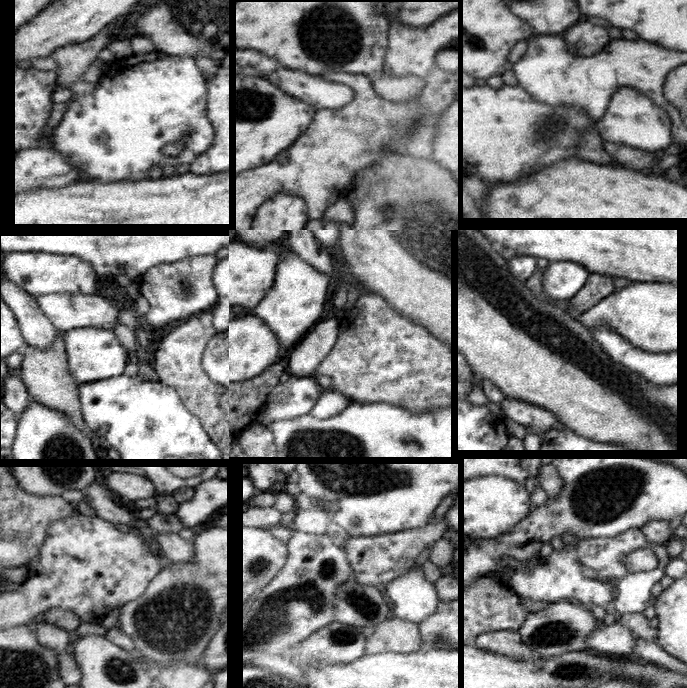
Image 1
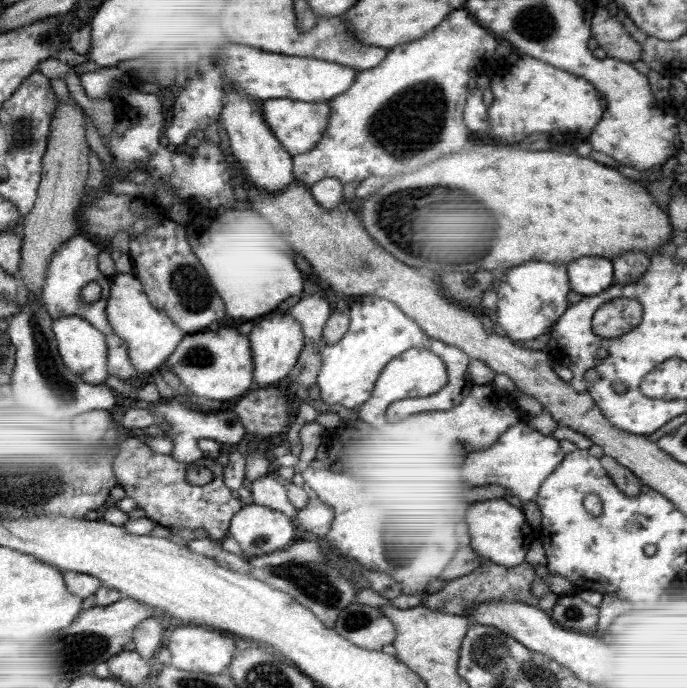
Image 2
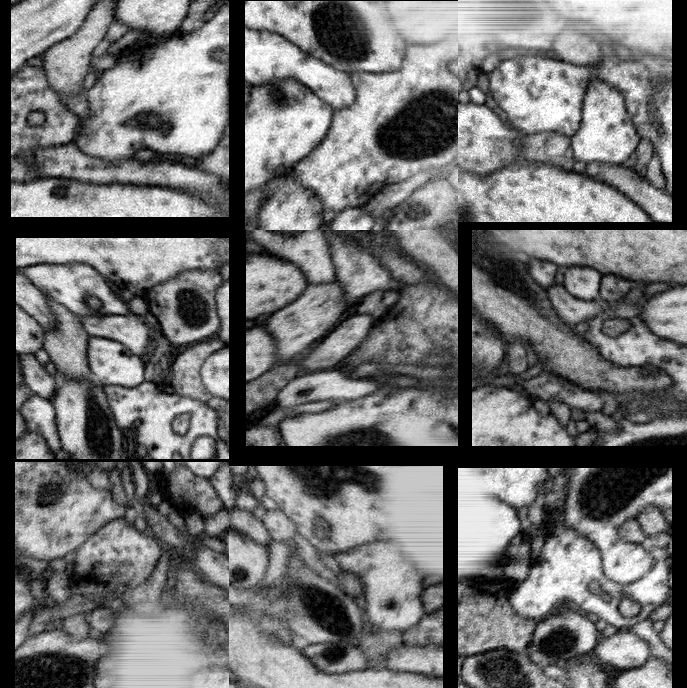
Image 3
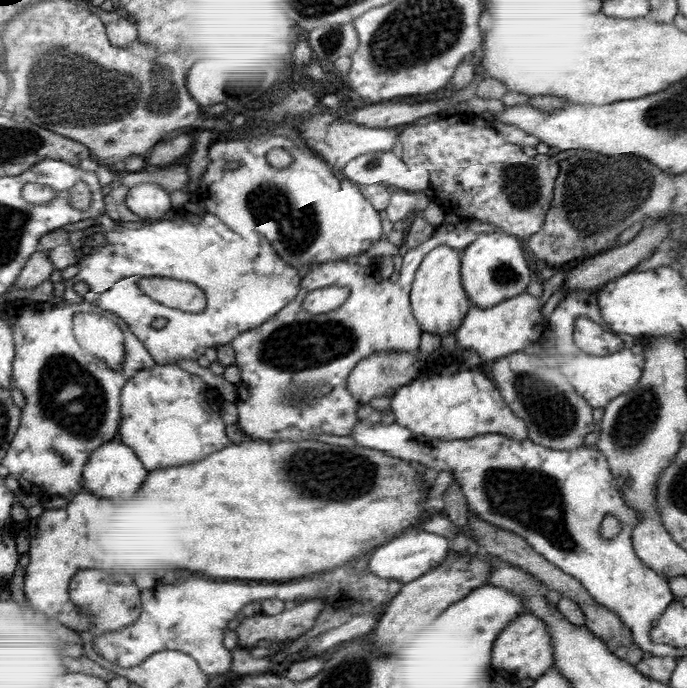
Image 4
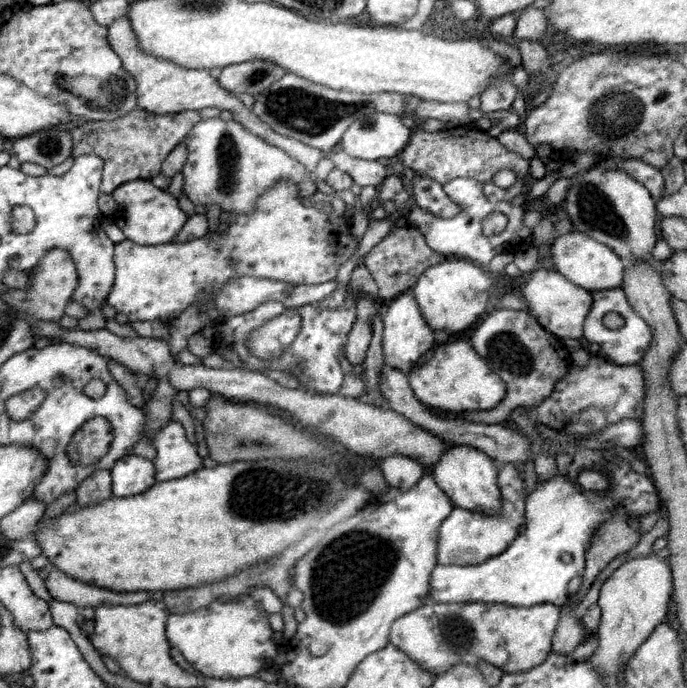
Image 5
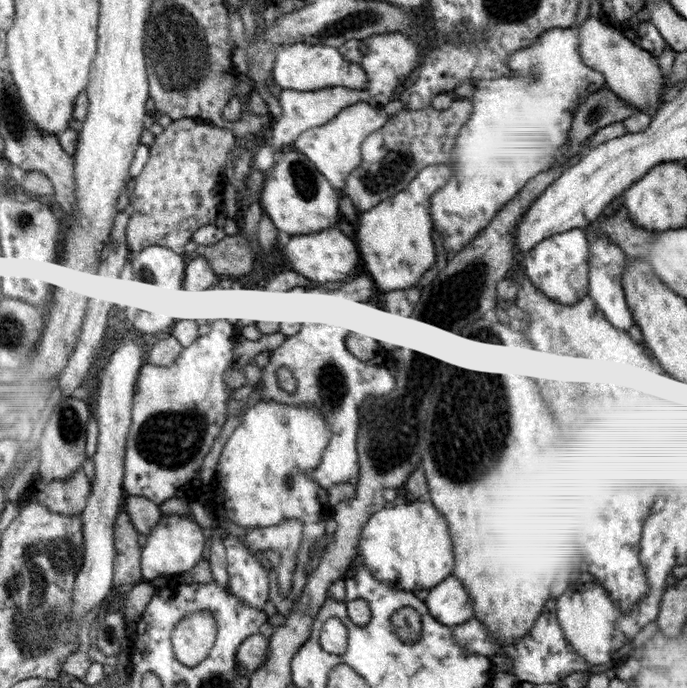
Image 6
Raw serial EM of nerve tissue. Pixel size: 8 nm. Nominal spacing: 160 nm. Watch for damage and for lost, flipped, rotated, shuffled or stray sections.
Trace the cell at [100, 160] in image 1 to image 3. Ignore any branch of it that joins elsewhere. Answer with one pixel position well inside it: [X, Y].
[176, 77]

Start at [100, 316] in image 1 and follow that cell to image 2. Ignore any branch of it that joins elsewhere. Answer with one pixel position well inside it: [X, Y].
[152, 336]

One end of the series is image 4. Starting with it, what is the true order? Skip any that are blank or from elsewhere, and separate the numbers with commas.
4, 6, 2, 5, 3, 1

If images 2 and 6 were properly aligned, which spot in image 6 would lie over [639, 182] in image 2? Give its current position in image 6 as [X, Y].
[539, 634]

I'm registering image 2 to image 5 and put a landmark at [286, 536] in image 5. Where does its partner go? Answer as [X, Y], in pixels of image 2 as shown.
[455, 178]

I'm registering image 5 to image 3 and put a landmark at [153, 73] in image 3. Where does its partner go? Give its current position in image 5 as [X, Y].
[608, 525]

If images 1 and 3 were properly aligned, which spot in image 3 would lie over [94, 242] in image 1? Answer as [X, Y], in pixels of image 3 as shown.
[99, 255]

